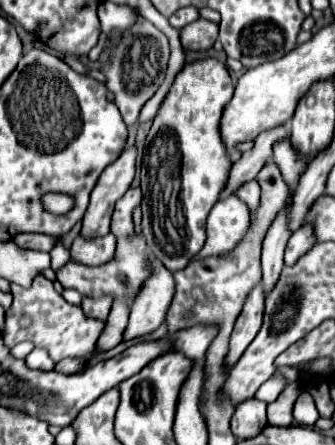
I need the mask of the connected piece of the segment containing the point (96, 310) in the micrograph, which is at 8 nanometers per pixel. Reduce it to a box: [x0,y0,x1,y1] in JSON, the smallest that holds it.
[82,294,112,320]

